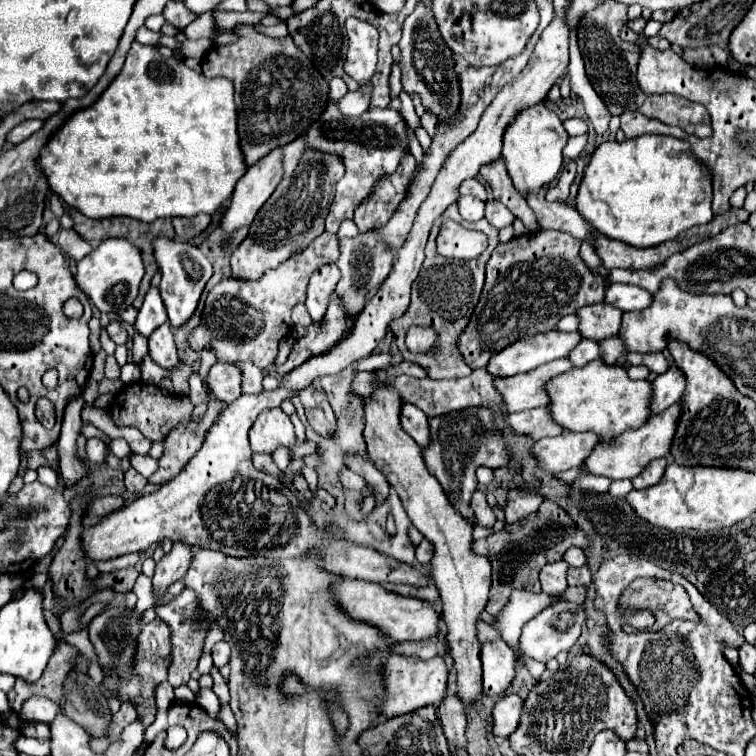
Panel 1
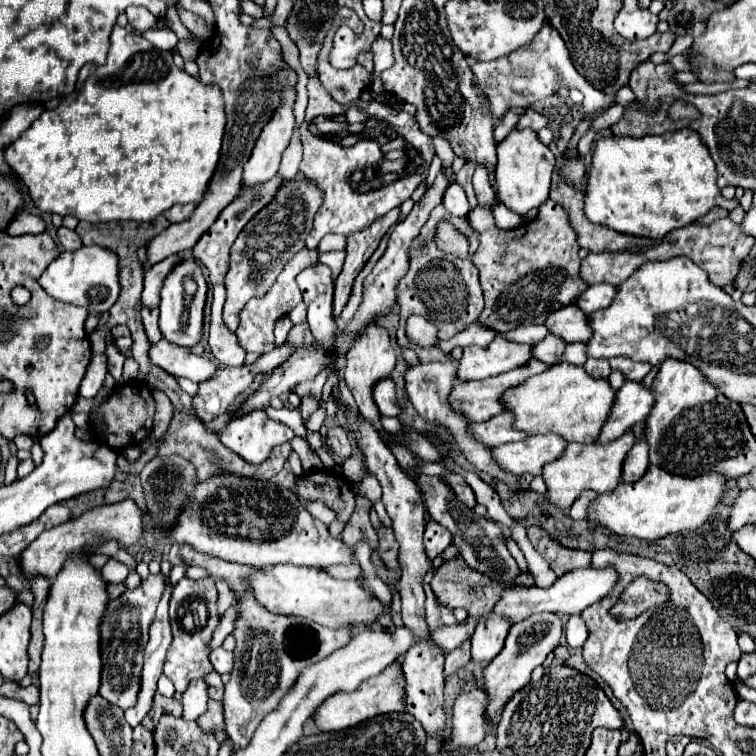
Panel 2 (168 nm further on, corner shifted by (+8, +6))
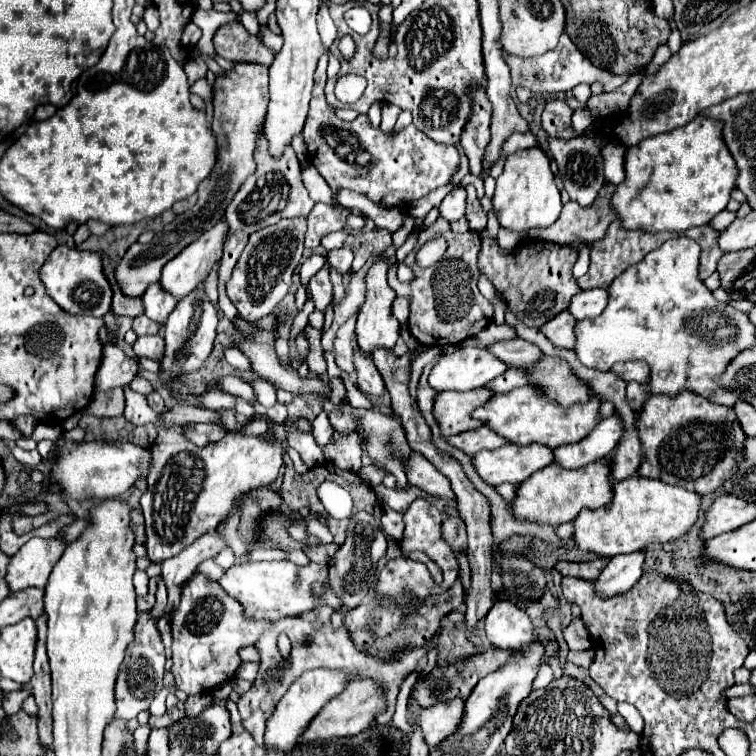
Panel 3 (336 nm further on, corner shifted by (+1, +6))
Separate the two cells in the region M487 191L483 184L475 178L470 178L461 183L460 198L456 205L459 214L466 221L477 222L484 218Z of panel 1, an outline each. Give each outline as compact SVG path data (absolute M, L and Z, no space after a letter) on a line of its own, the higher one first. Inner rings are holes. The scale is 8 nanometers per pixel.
M470 178L461 183L460 195L473 195L475 198L486 203L487 201L487 191L483 184L479 183L475 178Z
M460 195L456 205L460 216L466 221L477 222L484 218L485 203L473 195Z

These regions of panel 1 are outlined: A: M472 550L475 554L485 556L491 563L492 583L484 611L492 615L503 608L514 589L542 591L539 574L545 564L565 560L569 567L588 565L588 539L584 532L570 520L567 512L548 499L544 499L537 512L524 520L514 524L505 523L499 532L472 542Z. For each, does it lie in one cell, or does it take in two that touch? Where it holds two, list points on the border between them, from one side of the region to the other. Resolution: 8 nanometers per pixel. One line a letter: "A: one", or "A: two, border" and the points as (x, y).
A: two, border (585, 552), (580, 547), (571, 546), (563, 555), (565, 559)

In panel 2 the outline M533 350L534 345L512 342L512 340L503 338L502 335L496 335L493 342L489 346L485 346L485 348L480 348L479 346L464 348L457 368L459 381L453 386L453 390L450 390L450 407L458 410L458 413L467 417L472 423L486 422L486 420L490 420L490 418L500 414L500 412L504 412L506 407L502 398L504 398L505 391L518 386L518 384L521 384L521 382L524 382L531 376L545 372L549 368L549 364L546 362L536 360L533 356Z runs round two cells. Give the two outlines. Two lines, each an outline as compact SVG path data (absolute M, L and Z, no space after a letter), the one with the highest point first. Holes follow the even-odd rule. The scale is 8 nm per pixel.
M496 335L489 346L463 349L457 368L460 381L477 381L497 376L526 364L533 356L534 345L512 342Z
M534 357L530 358L523 366L519 366L519 368L509 370L509 372L503 374L498 374L497 376L477 381L459 380L453 386L453 390L450 390L450 407L458 410L458 413L467 417L472 423L486 422L486 420L490 420L490 418L500 414L500 412L504 412L504 409L506 409L505 402L502 401L505 391L509 390L509 388L514 388L514 386L518 386L518 384L521 384L521 382L524 382L531 376L545 372L547 368L549 368L549 364L537 361Z

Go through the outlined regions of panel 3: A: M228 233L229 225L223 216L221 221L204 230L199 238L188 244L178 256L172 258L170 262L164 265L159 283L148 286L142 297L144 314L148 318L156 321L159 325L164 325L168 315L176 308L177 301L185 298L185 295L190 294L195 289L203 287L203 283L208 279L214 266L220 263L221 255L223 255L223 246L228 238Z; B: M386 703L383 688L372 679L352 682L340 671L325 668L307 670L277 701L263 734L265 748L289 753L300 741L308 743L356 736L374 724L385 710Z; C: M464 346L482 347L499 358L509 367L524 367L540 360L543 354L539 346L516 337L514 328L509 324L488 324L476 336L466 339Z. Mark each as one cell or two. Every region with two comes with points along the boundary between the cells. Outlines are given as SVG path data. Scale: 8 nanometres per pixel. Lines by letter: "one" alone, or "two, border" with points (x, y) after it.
A: two, border (159, 282), (167, 291), (177, 300)
B: two, border (349, 680), (341, 692), (332, 697), (311, 718), (301, 733), (300, 740)
C: two, border (517, 337), (496, 340), (480, 346)

